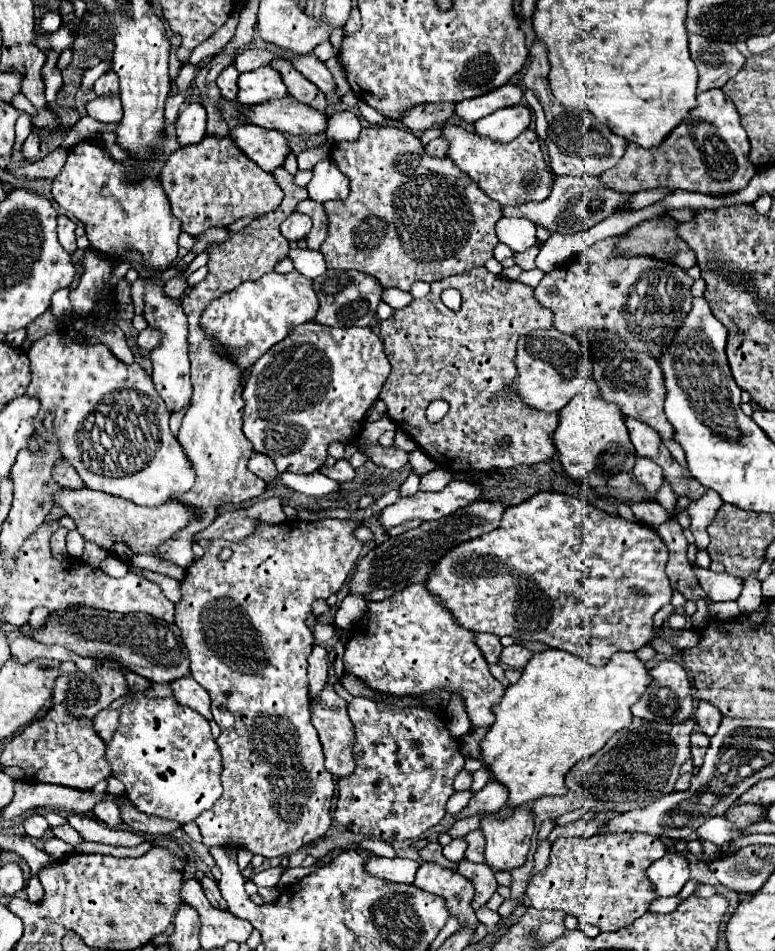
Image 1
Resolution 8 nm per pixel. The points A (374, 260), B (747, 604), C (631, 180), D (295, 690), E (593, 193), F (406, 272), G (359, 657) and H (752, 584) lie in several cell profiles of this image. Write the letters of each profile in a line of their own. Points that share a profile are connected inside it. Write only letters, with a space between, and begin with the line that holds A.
A F
B H
C
D
E
G

